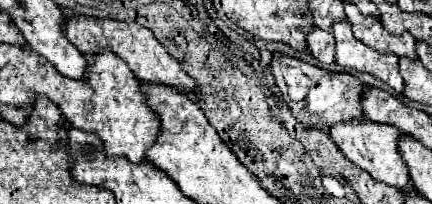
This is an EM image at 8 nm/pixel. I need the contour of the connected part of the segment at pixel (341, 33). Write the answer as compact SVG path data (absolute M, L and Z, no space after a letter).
M349 22L333 24L333 36L337 40L337 64L349 70L367 72L375 78L389 84L397 94L405 94L405 84L399 74L399 58L395 54L381 54L361 40L357 40L351 32Z

